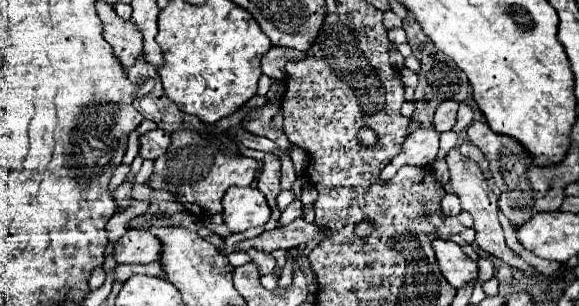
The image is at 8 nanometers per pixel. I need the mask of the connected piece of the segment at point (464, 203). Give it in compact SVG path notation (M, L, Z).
M451 149L445 159L447 159L447 165L449 165L449 173L451 173L449 187L459 195L459 199L461 199L461 209L463 209L463 211L469 211L469 213L473 215L473 219L475 219L475 227L473 227L473 229L477 231L475 243L477 243L483 251L487 251L487 253L491 253L491 255L503 259L505 263L509 263L509 265L513 265L513 267L519 267L519 269L525 271L525 273L535 273L533 267L529 267L515 251L511 251L511 249L507 247L505 237L503 237L503 229L501 229L501 223L499 223L499 217L497 217L497 213L499 213L499 209L497 209L497 197L495 197L493 191L489 189L489 185L487 185L483 173L481 173L481 169L479 169L473 161L469 161L467 157L463 157L457 149Z

